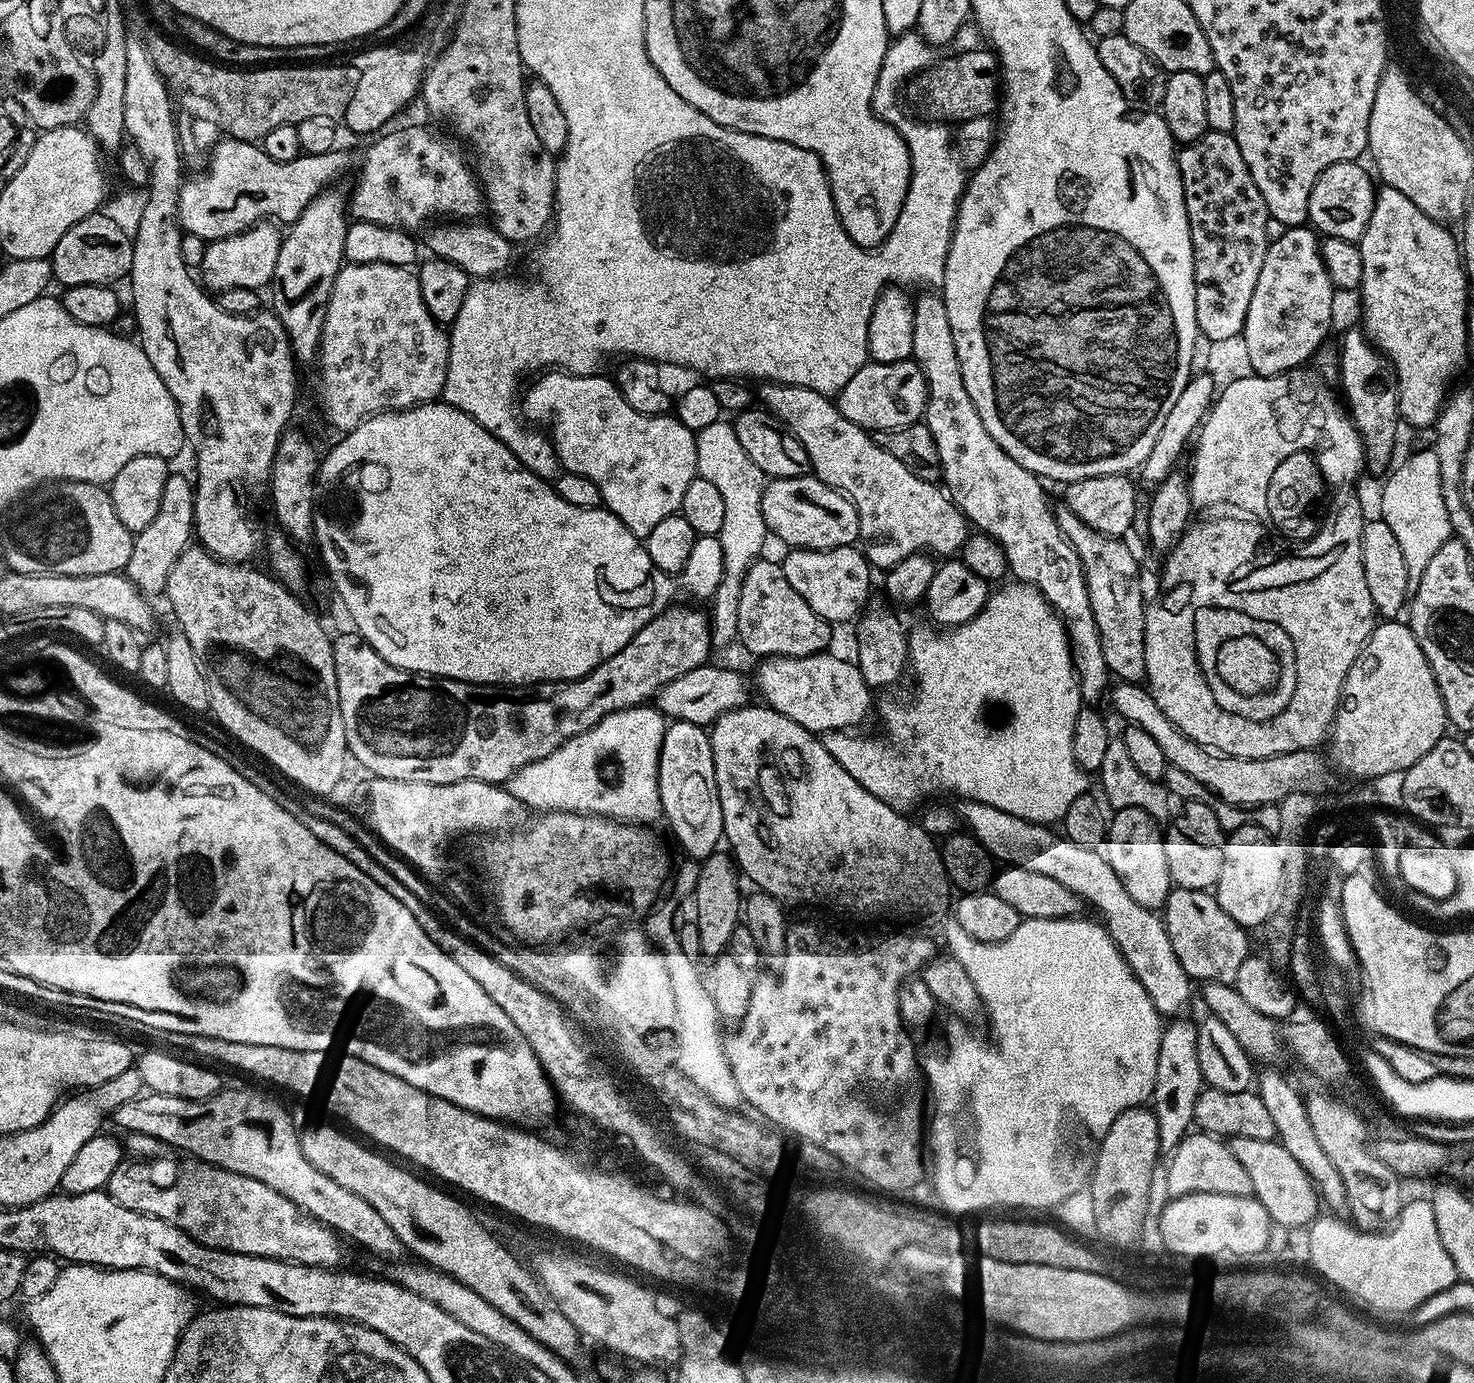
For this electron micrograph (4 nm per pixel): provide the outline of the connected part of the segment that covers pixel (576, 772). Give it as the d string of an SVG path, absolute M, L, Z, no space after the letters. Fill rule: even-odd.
M637 706L623 708L621 712L612 712L609 716L602 717L590 730L562 742L562 746L558 746L558 750L554 750L552 754L546 754L546 758L539 759L538 762L528 763L522 770L506 780L504 787L521 805L540 808L536 810L582 812L589 816L608 816L611 820L622 820L625 824L649 826L648 824L654 823L660 816L660 751L664 748L664 724L666 724L666 717L654 706Z

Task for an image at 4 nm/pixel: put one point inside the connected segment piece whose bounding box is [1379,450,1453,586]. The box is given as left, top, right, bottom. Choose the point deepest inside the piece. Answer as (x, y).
(1411, 504)

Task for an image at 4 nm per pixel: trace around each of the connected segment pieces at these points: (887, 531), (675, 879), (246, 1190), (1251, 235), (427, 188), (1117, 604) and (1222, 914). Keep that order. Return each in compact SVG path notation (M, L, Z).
M761 383L758 400L767 411L774 413L802 442L812 463L812 472L826 486L838 488L856 507L860 519L860 534L869 540L866 555L869 565L876 570L887 570L902 562L907 556L931 554L936 558L952 558L963 549L970 535L970 525L964 513L952 503L947 491L931 480L924 480L910 471L895 456L883 449L866 428L850 422L836 409L835 403L825 393L793 384Z
M695 863L692 864L684 864L677 871L676 869L673 871L670 880L670 888L672 884L671 896L666 897L667 895L665 895L652 905L645 915L647 917L642 925L642 931L645 937L652 940L672 937L672 941L668 940L662 944L662 950L666 958L666 968L670 973L671 986L674 989L675 1012L677 1014L675 1040L678 1042L678 1048L674 1052L675 1065L686 1078L690 1078L690 1082L694 1083L698 1090L704 1092L720 1108L734 1110L741 1105L741 1091L738 1090L723 1048L724 1038L723 1035L720 1036L719 1032L722 1021L711 989L705 981L702 982L695 966L695 959L680 950L679 945L673 940L676 934L676 929L672 924L674 910L678 908L683 898L693 895L696 890L700 869Z
M154 1156L151 1158L139 1158L134 1162L129 1160L123 1160L119 1163L116 1170L112 1172L112 1176L107 1182L106 1191L109 1196L112 1196L116 1202L122 1206L126 1206L127 1209L134 1210L138 1213L150 1214L154 1217L160 1217L164 1221L170 1221L171 1224L178 1226L183 1232L190 1234L200 1244L207 1245L208 1248L217 1248L220 1251L225 1252L238 1252L240 1254L246 1254L247 1256L266 1256L274 1257L278 1260L288 1260L292 1263L306 1264L306 1265L318 1265L320 1267L331 1267L338 1264L340 1258L340 1242L339 1235L335 1232L335 1229L331 1225L324 1224L321 1220L317 1219L308 1213L304 1213L296 1203L292 1203L290 1199L284 1195L278 1194L272 1187L266 1186L265 1183L258 1182L257 1179L250 1178L246 1175L239 1175L236 1172L226 1171L224 1168L214 1167L212 1164L208 1164L203 1160L197 1160L195 1158L182 1158L184 1160L175 1161L172 1158L160 1158L160 1156Z
M1209 131L1193 144L1183 145L1176 156L1176 171L1182 178L1182 190L1186 202L1186 214L1192 239L1194 254L1194 278L1196 279L1196 326L1198 332L1214 342L1232 340L1241 335L1246 322L1246 310L1250 310L1250 298L1254 286L1258 286L1258 274L1262 262L1266 262L1266 250L1269 241L1266 238L1268 207L1262 199L1250 170L1246 170L1246 161L1242 159L1242 150L1232 132Z
M396 128L387 132L377 135L369 146L352 196L350 192L350 212L357 221L415 230L437 218L476 218L485 211L480 181L457 139L439 136L428 128Z
M1057 507L1055 514L1062 534L1068 539L1070 546L1074 546L1084 567L1084 577L1090 594L1090 610L1094 610L1094 622L1098 622L1098 634L1102 638L1102 658L1106 658L1109 673L1117 681L1125 684L1144 684L1146 680L1146 634L1144 633L1146 599L1144 600L1144 588L1140 585L1140 564L1136 561L1135 554L1124 545L1123 539L1103 536L1090 530L1090 526L1086 526L1086 522L1082 522L1082 518L1078 518L1078 514L1074 514L1068 508Z
M1173 887L1168 893L1162 909L1162 919L1166 934L1170 934L1170 946L1182 962L1182 970L1191 976L1193 981L1222 982L1232 984L1238 974L1238 966L1250 955L1248 948L1249 933L1222 906L1218 906L1215 895L1208 890L1190 890Z

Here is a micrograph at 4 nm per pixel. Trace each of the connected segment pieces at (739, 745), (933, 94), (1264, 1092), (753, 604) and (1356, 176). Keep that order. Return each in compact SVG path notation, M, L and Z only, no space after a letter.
M752 707L735 708L733 712L722 714L710 728L714 750L714 778L718 782L718 798L724 819L723 839L729 844L727 847L734 857L737 869L743 875L745 872L756 883L753 885L762 886L763 891L769 892L774 899L785 905L808 904L811 900L836 900L836 908L840 912L848 912L851 908L868 908L872 916L880 916L883 912L888 916L932 916L935 912L942 911L947 902L949 905L950 881L944 869L944 862L940 859L937 841L923 832L913 821L911 824L904 817L907 815L903 811L874 798L874 794L870 794L862 785L854 782L854 778L850 778L850 774L846 774L846 770L842 770L837 760L824 749L823 739L811 732L805 732L802 726L798 726L798 722L778 714L770 707Z
M962 50L945 64L933 63L931 68L917 72L906 88L906 96L916 103L915 111L928 118L963 122L979 116L991 117L998 108L998 61L995 52Z
M1266 1066L1261 1073L1256 1076L1256 1092L1265 1103L1266 1110L1269 1111L1270 1118L1273 1119L1277 1139L1286 1146L1286 1150L1293 1155L1294 1160L1302 1166L1304 1172L1311 1178L1317 1187L1317 1193L1325 1209L1340 1219L1349 1219L1349 1200L1346 1198L1346 1186L1342 1181L1340 1173L1335 1169L1330 1158L1322 1151L1322 1146L1318 1143L1318 1138L1314 1135L1314 1130L1310 1124L1308 1109L1303 1098L1297 1090L1274 1068Z
M757 558L746 570L746 576L742 582L742 592L738 597L738 630L736 631L739 643L744 643L748 652L753 652L756 658L770 656L813 656L825 651L832 640L833 625L827 620L814 614L810 606L806 606L806 598L786 582L786 574L779 563L772 560Z
M1355 160L1338 162L1322 170L1318 182L1314 182L1314 190L1308 203L1308 218L1317 233L1334 239L1359 241L1370 222L1378 191L1377 185L1372 185L1373 177L1370 172L1368 177L1368 172L1362 165L1363 163Z

